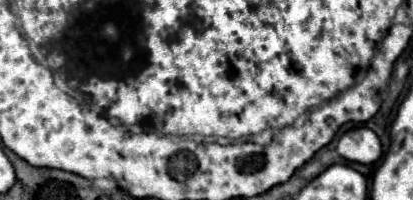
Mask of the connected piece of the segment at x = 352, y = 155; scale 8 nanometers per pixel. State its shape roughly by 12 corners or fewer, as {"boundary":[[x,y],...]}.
{"boundary":[[367,127],[345,131],[337,153],[355,163],[375,163],[383,149]]}

